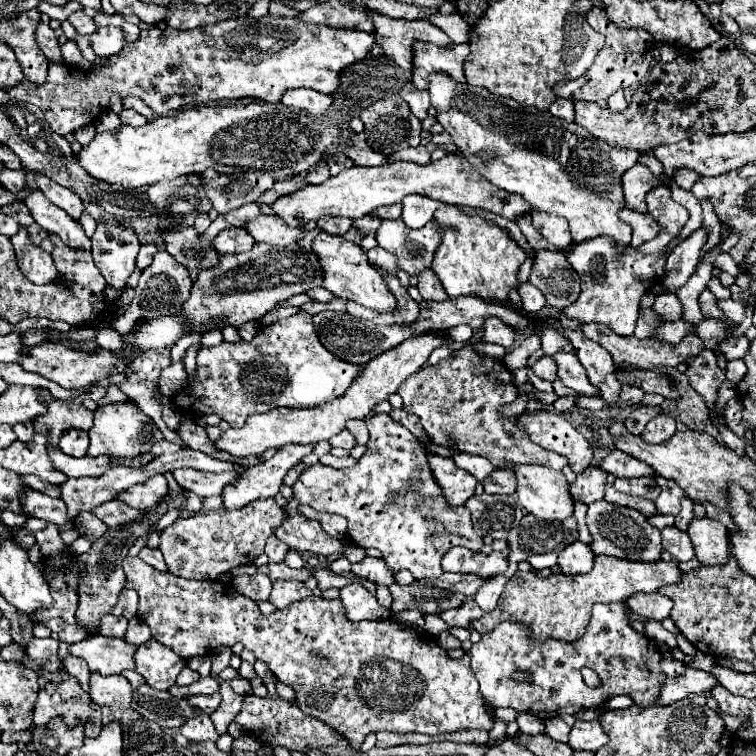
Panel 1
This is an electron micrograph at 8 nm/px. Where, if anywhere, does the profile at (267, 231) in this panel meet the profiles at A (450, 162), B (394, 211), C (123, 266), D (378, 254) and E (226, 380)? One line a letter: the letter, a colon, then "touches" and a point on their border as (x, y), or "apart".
A: touches (286, 222)
B: apart
C: apart
D: apart
E: apart

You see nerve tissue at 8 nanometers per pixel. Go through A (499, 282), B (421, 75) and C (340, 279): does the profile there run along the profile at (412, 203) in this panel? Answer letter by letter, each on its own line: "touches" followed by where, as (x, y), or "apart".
A: touches (435, 211)
B: apart
C: apart

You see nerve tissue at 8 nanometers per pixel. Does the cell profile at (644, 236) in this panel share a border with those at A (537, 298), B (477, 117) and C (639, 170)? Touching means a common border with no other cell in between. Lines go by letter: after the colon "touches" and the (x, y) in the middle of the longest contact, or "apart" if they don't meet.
A: apart
B: touches (626, 223)
C: touches (636, 211)

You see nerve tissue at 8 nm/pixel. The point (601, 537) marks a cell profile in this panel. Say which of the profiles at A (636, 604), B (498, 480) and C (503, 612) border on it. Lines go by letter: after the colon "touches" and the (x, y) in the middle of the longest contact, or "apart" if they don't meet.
A: apart
B: apart
C: touches (627, 558)

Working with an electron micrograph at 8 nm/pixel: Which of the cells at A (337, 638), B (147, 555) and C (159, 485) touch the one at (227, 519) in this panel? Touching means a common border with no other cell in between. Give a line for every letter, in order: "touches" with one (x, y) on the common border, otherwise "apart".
A: touches (191, 578)
B: touches (163, 558)
C: apart

